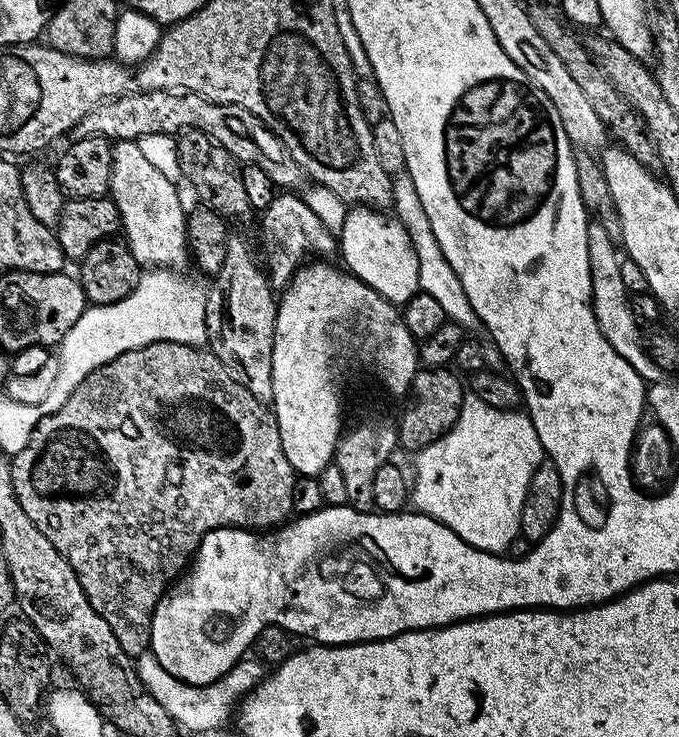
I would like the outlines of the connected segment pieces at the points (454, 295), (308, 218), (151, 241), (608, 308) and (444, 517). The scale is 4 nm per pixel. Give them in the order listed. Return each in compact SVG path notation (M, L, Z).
M400 174L392 182L392 205L394 215L400 225L410 234L410 242L414 242L414 254L418 254L418 278L420 291L430 294L436 299L447 319L461 326L480 324L478 314L470 306L466 298L466 290L462 290L462 282L456 284L458 274L450 270L450 262L446 262L446 254L442 254L442 246L438 246L438 238L434 238L434 229L430 227L430 218L426 218L426 210L422 210L422 198L418 198L418 190L414 190L414 182L407 174Z
M273 195L270 206L263 209L261 216L264 216L260 220L260 244L264 247L262 264L273 289L280 290L289 285L297 269L309 258L328 258L331 252L333 255L337 251L337 237L332 236L299 195Z
M118 140L112 145L110 199L118 206L120 227L130 255L148 270L176 270L190 256L186 207L172 183L145 159L135 140Z
M598 222L588 225L588 253L592 267L592 309L598 318L598 326L606 342L610 342L610 346L614 346L614 350L618 350L618 354L622 354L622 358L626 358L626 362L634 366L634 370L645 382L659 381L662 376L660 367L648 357L642 328L640 332L641 321L632 309L629 290L622 282L622 266L620 265L622 256L618 251L617 241Z
M471 394L465 395L464 405L462 406L462 414L458 414L458 422L448 433L442 438L438 438L438 442L434 442L430 446L426 446L422 451L415 453L416 460L416 476L410 480L410 500L414 505L415 511L425 512L430 518L434 518L438 522L442 522L446 526L450 526L450 530L454 530L454 534L458 534L458 538L462 538L470 546L474 546L483 552L495 552L504 554L512 547L512 543L520 536L520 515L522 514L522 502L526 502L526 490L530 486L530 478L534 478L534 470L538 470L540 461L545 459L546 453L542 442L538 438L538 430L534 430L534 422L527 414L520 410L509 410L503 412L497 408L486 406L486 402L482 402L482 398Z

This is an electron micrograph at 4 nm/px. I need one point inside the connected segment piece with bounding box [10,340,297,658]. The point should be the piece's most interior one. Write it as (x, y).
(157, 448)

